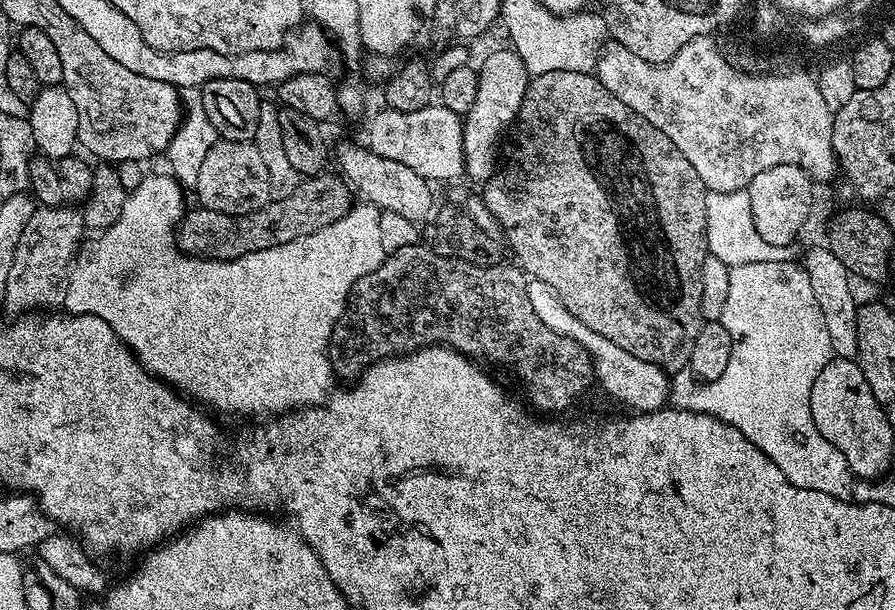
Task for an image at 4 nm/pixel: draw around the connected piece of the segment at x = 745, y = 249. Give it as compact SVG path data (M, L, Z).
M711 192L707 196L707 244L709 255L725 262L730 268L755 262L799 261L803 257L804 246L795 240L786 246L772 246L757 232L751 213L748 192Z

